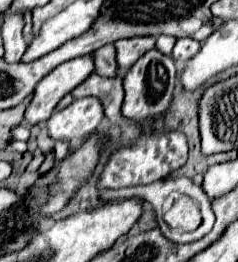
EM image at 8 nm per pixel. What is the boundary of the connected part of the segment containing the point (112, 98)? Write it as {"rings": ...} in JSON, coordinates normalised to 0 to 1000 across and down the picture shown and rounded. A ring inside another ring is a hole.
{"rings":[[[391,279],[366,309],[349,309],[332,332],[315,332],[298,347],[298,363],[315,378],[340,378],[340,370],[408,370],[424,393],[433,393],[433,424],[441,424],[441,447],[483,469],[483,477],[508,477],[508,485],[567,485],[559,462],[534,462],[517,439],[508,439],[508,393],[517,393],[517,317],[500,294],[483,302],[450,302],[450,294],[424,294],[408,279]]]}

